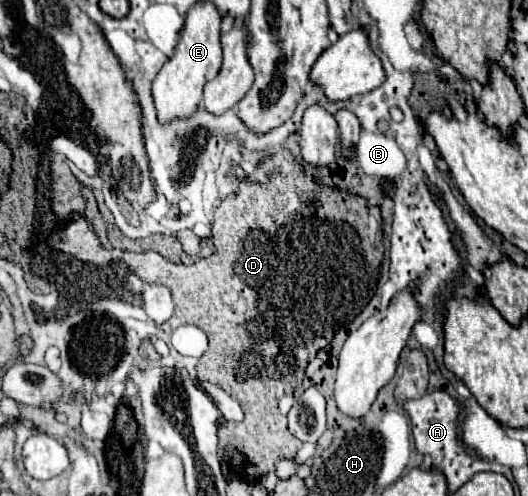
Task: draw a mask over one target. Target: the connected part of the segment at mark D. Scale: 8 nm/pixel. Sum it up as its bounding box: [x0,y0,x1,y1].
[50,148,384,480]

